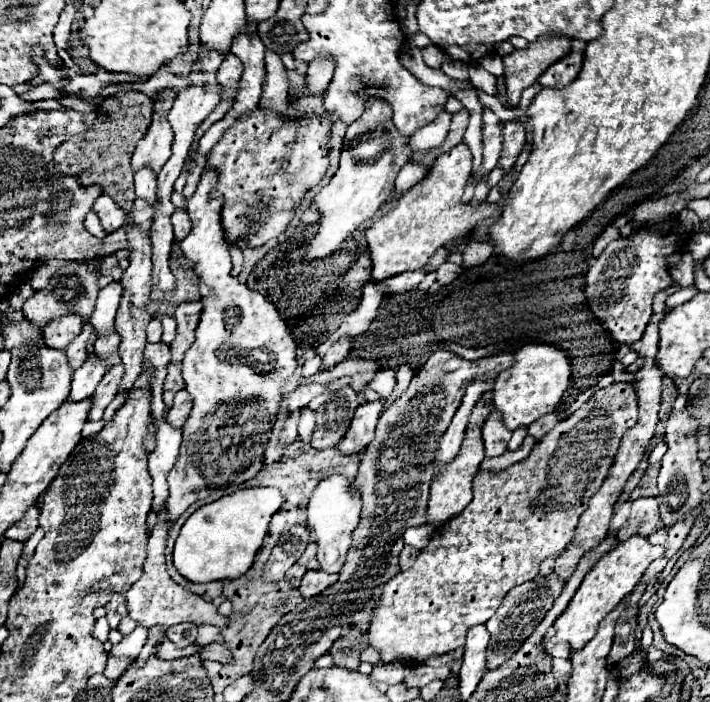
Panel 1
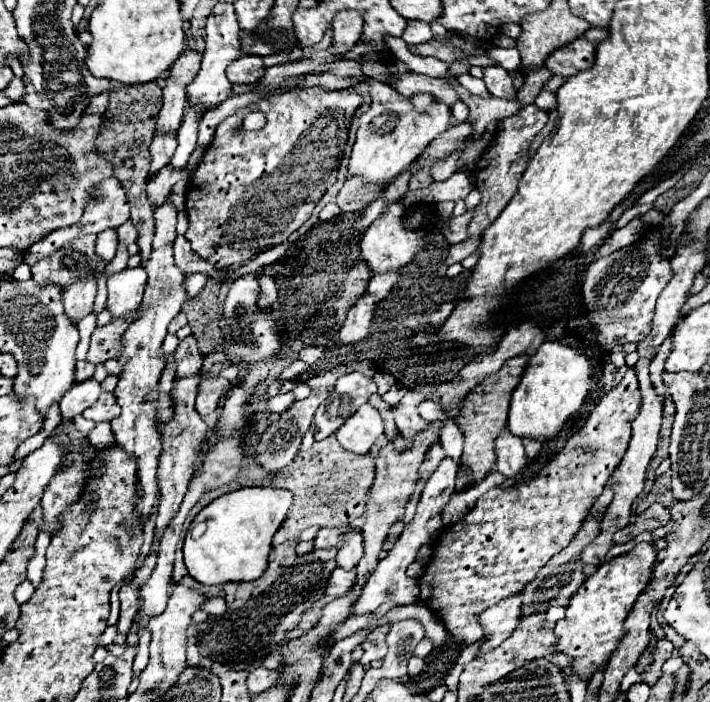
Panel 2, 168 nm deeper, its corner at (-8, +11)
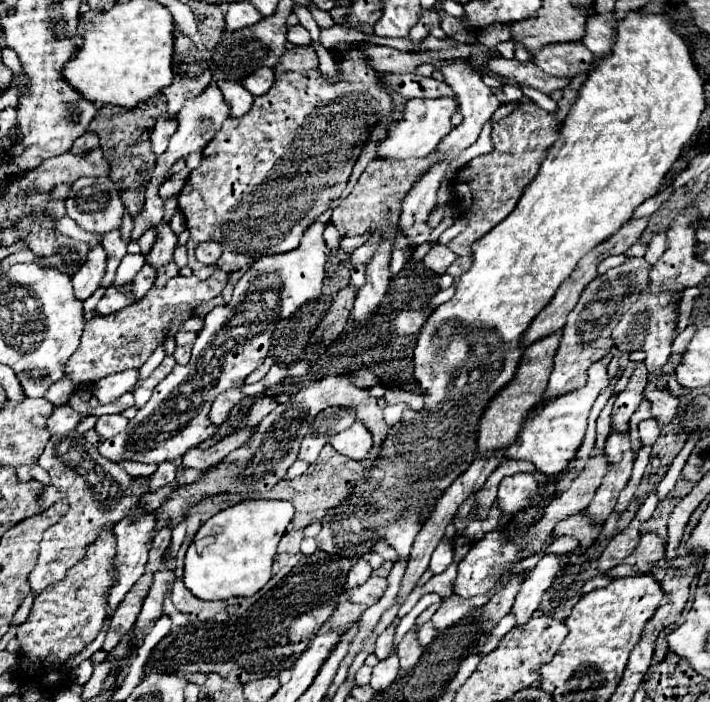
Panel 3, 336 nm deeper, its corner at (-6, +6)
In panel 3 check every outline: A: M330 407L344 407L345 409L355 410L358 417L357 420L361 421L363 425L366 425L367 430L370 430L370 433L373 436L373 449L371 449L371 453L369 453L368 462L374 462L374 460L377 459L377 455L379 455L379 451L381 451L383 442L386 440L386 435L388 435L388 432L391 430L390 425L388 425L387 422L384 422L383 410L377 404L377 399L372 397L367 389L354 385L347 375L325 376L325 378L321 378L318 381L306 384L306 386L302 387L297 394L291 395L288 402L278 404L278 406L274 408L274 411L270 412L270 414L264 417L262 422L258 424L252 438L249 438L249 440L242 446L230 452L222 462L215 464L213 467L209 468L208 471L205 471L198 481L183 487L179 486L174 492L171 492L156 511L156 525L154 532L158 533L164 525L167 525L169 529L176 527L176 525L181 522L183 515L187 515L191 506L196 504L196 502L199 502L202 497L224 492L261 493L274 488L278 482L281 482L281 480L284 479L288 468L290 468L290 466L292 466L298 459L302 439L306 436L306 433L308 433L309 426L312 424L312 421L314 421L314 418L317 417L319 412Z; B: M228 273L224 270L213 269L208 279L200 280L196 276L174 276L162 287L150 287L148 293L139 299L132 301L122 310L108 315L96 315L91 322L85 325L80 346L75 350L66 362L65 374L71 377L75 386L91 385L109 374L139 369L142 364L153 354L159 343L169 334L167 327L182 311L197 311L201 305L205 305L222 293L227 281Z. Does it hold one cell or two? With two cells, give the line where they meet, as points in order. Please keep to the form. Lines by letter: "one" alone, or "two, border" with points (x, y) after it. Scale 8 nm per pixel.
A: one
B: one

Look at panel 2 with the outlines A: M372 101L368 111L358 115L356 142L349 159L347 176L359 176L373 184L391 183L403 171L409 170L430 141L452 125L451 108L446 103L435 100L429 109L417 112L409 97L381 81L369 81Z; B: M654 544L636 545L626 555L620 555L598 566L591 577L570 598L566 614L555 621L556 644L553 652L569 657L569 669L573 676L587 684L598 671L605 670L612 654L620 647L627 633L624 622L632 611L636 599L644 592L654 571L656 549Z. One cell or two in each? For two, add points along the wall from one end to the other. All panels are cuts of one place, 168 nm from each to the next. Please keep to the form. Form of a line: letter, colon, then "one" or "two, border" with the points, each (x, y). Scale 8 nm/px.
A: one
B: one

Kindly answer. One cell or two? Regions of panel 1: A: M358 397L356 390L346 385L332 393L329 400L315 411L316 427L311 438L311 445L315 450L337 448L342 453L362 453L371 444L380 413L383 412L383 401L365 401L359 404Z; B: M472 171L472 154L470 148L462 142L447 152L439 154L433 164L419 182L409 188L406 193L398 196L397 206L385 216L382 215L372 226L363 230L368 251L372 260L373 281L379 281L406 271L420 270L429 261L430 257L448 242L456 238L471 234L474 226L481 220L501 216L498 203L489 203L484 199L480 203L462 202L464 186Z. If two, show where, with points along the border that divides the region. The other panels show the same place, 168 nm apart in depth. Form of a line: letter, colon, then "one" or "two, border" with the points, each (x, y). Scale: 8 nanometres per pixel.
A: two, border (359, 404), (355, 408), (349, 426), (337, 447)
B: one

